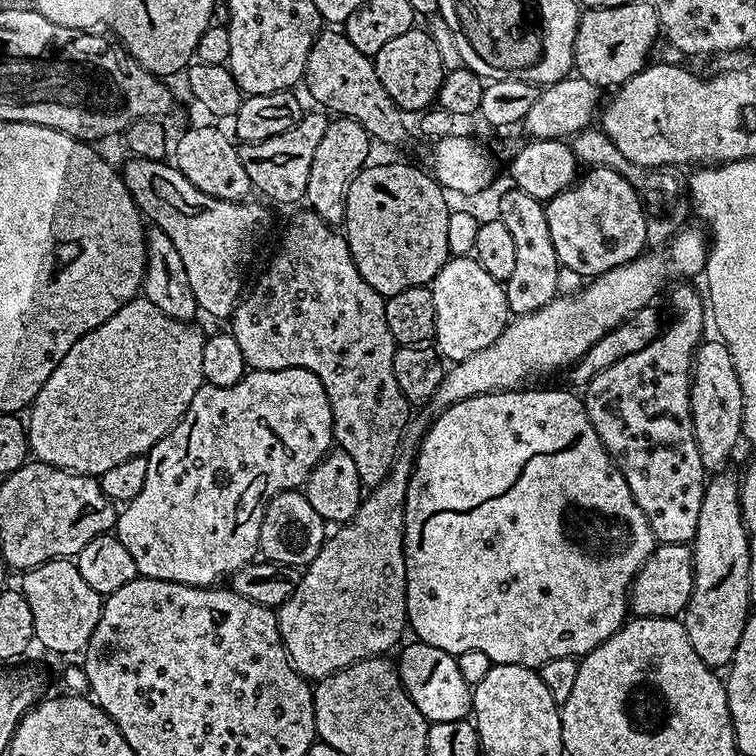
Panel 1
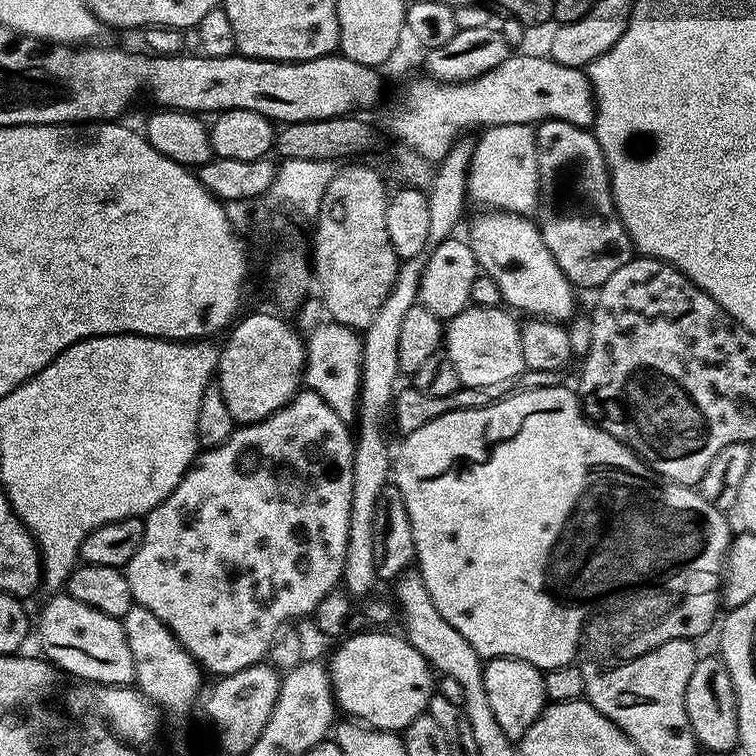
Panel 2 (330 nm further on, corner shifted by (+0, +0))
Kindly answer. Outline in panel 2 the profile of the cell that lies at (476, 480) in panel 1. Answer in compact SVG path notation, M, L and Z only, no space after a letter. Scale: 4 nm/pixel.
M561 386L512 392L478 410L454 410L442 414L442 418L426 422L422 430L414 430L414 434L403 437L399 442L400 449L396 448L394 452L394 487L402 494L402 502L406 502L406 514L410 518L416 547L415 567L422 582L426 582L426 590L430 590L430 598L434 598L434 606L438 606L438 614L442 614L442 618L446 618L446 622L450 622L450 626L454 626L454 630L458 630L458 634L462 634L462 638L466 638L466 642L470 642L470 646L474 646L476 653L485 661L514 658L541 670L573 663L576 657L572 648L577 628L592 615L596 607L594 597L600 596L600 592L608 592L608 588L628 588L628 596L640 596L640 592L648 592L648 584L652 584L652 580L656 580L656 588L668 596L668 600L664 600L664 624L656 628L654 642L632 644L630 652L635 656L646 654L671 640L695 641L696 636L702 635L712 623L717 623L716 611L722 608L722 577L734 535L734 528L724 517L727 515L695 487L676 484L657 474L632 449L615 440L599 424L593 424L584 415L573 389L571 392L567 386Z

